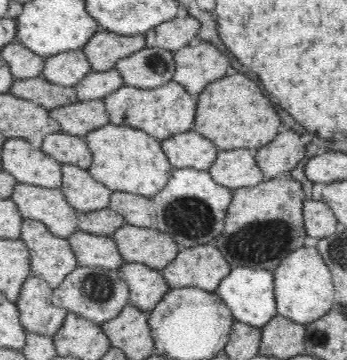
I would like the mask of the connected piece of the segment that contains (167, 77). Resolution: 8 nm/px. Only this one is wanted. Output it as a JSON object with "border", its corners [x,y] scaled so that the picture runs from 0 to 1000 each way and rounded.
{"border":[[[412,133],[331,175],[354,236],[401,247],[441,247],[496,222],[504,161],[496,142]]]}

